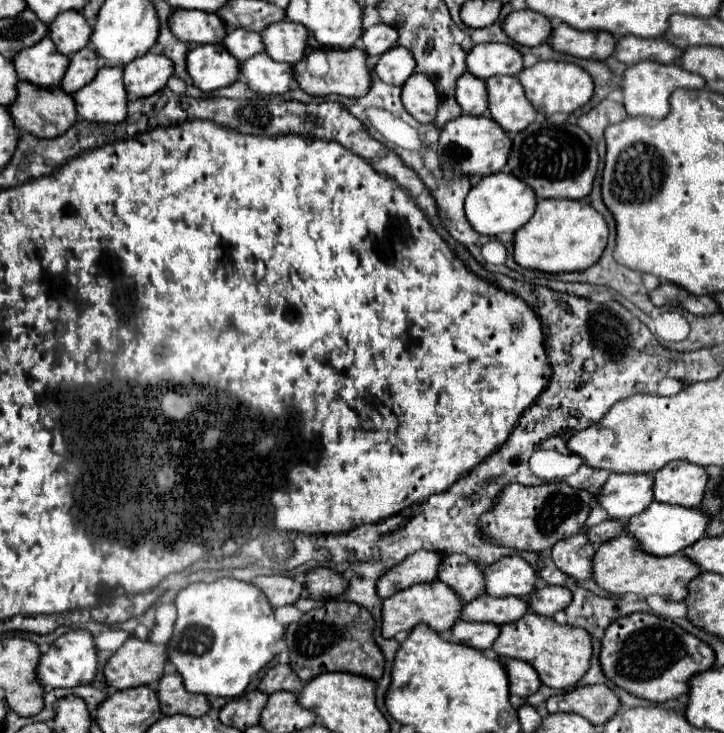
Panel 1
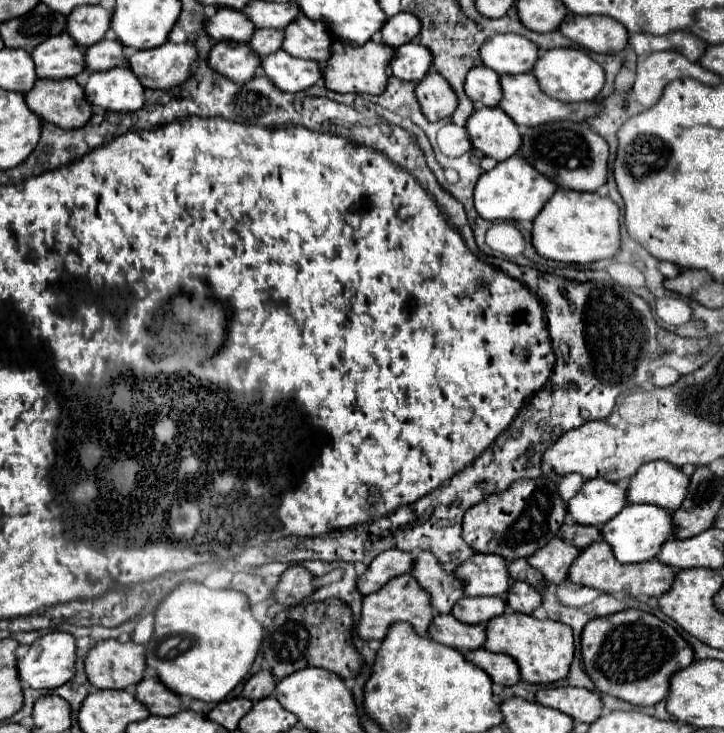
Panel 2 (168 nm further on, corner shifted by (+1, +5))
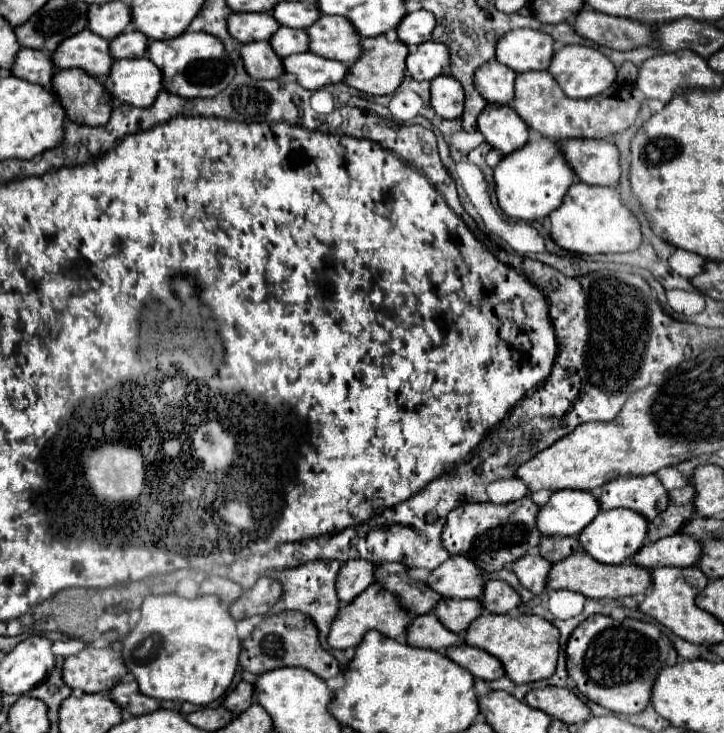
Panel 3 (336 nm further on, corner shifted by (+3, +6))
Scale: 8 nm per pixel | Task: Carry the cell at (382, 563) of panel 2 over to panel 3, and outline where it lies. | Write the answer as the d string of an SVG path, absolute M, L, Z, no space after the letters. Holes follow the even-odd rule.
M348 560L346 566L338 574L338 594L340 602L352 602L358 594L362 594L372 582L376 574L376 564L368 560Z

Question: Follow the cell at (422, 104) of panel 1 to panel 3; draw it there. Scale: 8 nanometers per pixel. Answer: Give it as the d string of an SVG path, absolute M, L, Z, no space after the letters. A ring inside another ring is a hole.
M438 76L430 82L430 106L440 118L460 118L464 90L452 76Z

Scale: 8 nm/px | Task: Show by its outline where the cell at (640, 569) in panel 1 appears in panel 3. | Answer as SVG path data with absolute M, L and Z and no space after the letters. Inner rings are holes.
M576 550L568 558L556 562L548 574L548 588L554 590L572 590L580 592L588 598L624 598L624 596L644 596L652 588L652 572L638 564L620 564L620 566L604 566L596 562L584 550Z

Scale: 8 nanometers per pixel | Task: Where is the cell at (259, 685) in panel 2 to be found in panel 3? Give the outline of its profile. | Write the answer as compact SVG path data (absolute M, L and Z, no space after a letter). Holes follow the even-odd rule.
M240 682L224 700L224 706L228 710L234 712L234 716L238 716L240 712L244 712L248 706L252 706L254 702L254 684L252 682Z

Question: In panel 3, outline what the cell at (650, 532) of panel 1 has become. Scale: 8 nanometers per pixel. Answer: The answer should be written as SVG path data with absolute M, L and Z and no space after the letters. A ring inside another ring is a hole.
M600 510L598 516L580 532L580 546L604 564L624 564L634 558L634 554L646 544L648 520L634 510Z

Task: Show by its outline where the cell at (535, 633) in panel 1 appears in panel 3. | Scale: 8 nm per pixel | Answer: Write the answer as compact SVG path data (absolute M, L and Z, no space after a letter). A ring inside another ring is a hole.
M484 612L478 616L464 634L466 644L482 648L496 656L506 670L506 676L516 684L528 684L536 680L550 678L556 672L558 664L558 650L560 650L560 632L558 628L540 618L540 616L510 616L510 614L492 614Z

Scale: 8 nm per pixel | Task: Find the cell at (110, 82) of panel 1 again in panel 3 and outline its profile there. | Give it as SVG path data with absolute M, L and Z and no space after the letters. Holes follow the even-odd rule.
M148 58L114 60L102 86L110 96L124 104L148 108L162 88L160 80L160 70Z

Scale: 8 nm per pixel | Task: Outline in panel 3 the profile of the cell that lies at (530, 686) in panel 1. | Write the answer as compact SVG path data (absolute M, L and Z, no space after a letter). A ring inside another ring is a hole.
M464 644L464 646L450 648L446 654L448 654L450 660L454 660L462 668L466 668L476 678L498 680L498 678L506 676L502 662L498 658L494 658L492 654L480 650L480 648L472 648L472 646Z

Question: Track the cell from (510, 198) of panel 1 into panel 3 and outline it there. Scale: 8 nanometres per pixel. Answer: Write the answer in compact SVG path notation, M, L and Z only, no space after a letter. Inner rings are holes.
M540 138L538 142L528 142L524 148L504 156L494 168L496 200L502 212L514 220L542 220L552 210L562 204L562 198L568 186L576 180L572 168L560 156L560 150L554 142Z

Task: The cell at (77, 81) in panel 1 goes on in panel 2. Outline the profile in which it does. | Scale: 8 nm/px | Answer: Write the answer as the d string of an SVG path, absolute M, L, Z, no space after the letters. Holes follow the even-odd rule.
M102 39L86 51L86 67L90 71L106 71L118 67L126 61L122 49L124 45L118 43L118 39Z

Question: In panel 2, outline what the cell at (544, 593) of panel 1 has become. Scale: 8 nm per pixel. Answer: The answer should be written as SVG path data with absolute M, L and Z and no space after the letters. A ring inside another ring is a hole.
M514 581L510 585L510 591L506 595L506 605L516 611L516 613L532 613L536 607L540 607L542 603L542 595L530 587L528 583L522 581Z

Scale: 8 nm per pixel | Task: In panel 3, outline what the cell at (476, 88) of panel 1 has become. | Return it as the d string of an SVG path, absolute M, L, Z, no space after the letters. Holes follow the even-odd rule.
M496 60L482 64L474 74L474 88L478 94L492 104L510 104L512 102L512 82L514 70L502 66Z

